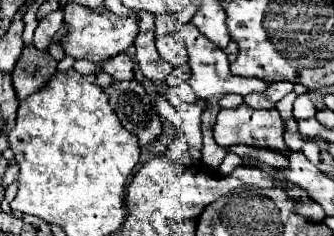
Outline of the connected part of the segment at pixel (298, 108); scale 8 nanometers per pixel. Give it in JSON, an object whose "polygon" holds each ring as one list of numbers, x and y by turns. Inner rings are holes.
{"polygon":[[305,92,305,94,297,96,297,100,293,104,293,116,295,118,315,116,315,106,313,106,313,100,311,100,311,92]]}

